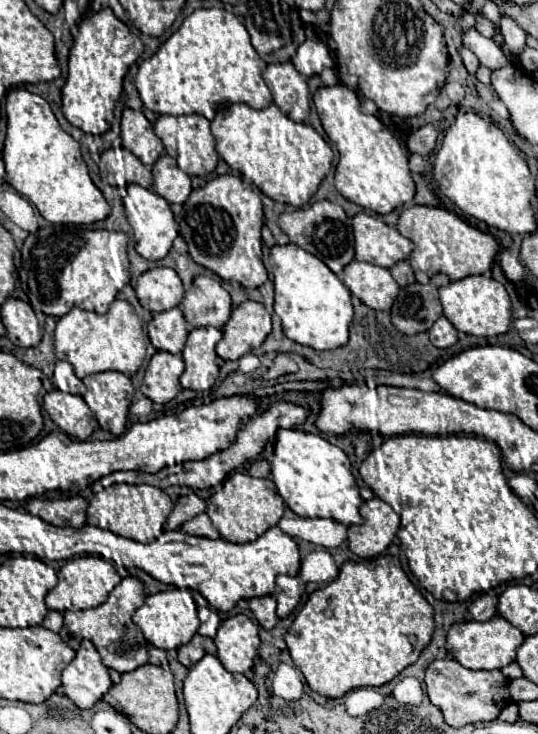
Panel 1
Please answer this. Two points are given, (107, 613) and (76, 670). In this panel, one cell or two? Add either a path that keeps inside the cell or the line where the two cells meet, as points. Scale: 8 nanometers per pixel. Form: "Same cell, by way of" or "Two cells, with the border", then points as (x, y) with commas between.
Two cells, with the border (76, 652), (84, 640), (89, 640), (99, 652), (103, 665), (108, 667), (108, 670), (114, 669), (122, 674)

